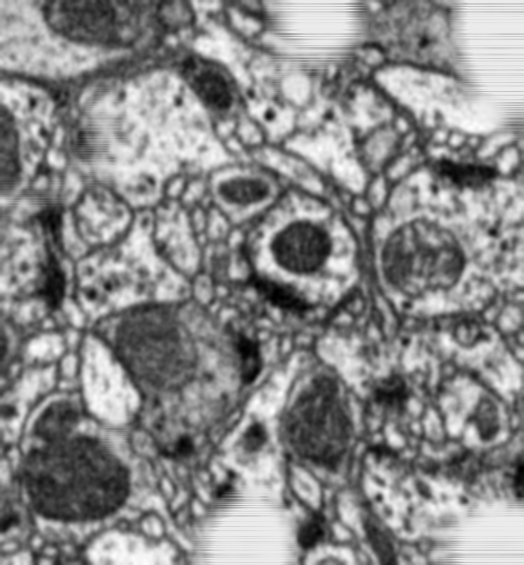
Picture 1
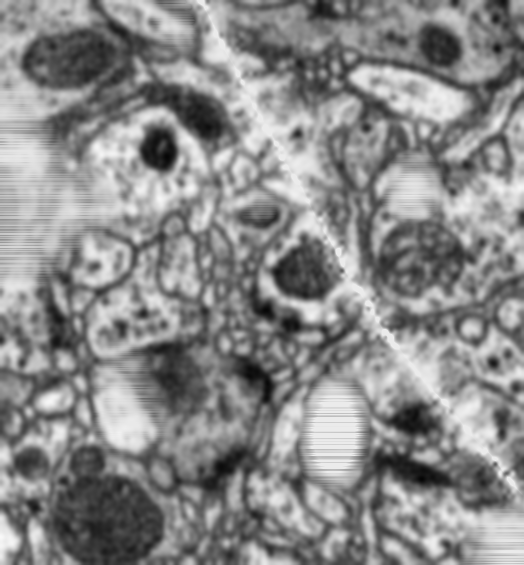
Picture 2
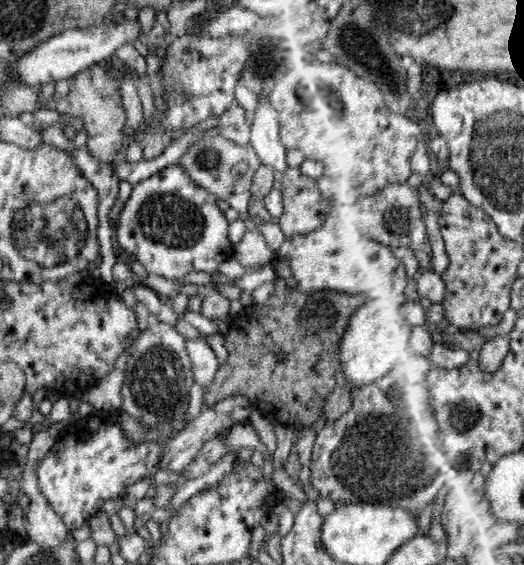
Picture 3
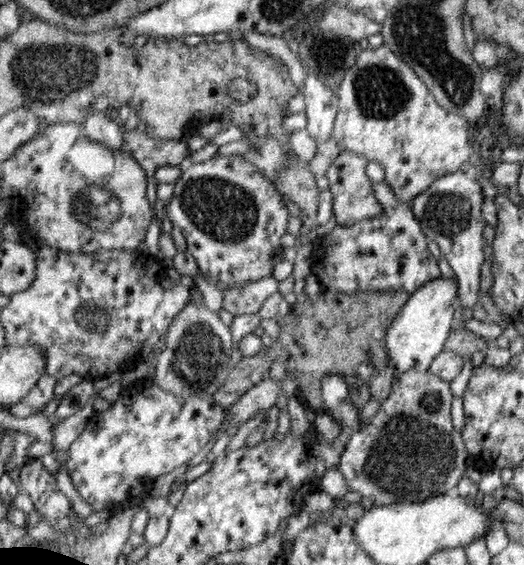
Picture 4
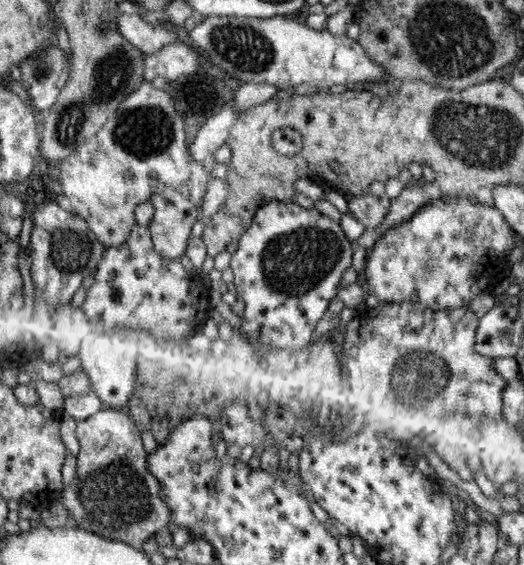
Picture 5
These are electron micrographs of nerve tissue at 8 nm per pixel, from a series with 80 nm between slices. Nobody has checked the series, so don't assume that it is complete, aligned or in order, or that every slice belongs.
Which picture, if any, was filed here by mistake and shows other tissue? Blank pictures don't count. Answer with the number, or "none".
none

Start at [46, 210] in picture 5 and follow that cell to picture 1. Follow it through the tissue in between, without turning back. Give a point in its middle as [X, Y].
[104, 218]

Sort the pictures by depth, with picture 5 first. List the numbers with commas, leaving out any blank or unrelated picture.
5, 4, 3, 2, 1

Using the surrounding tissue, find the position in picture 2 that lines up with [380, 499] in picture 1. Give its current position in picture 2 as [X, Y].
[412, 514]

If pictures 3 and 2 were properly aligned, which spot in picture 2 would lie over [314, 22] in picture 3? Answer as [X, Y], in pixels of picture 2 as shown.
[160, 63]

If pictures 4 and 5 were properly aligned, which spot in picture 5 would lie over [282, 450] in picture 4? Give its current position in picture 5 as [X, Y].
[242, 499]

